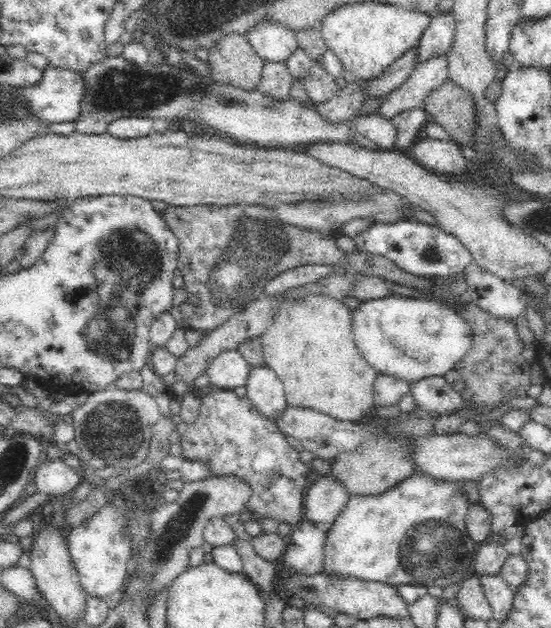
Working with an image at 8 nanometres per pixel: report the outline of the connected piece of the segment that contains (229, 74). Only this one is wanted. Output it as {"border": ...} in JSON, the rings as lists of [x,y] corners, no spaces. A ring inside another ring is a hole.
{"border":[[[229,33],[209,49],[206,63],[210,79],[251,91],[261,79],[264,60],[245,36]]]}

